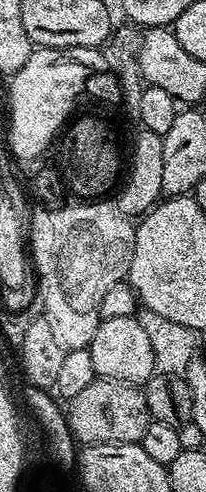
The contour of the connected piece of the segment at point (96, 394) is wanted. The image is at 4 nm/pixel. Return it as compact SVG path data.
M98 377L86 389L67 403L67 416L73 438L82 446L99 443L138 444L147 435L150 415L147 399L138 386L124 381L111 381Z

